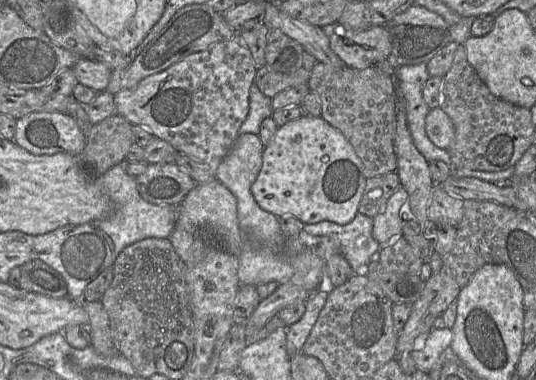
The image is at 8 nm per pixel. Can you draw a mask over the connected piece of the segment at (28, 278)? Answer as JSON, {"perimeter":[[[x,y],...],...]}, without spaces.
{"perimeter":[[[38,259],[21,266],[19,288],[55,299],[68,296],[67,284],[63,276]]]}

